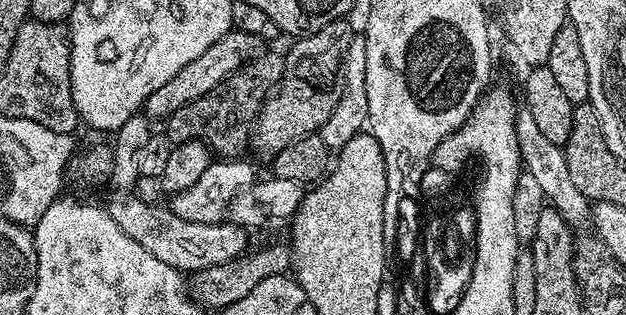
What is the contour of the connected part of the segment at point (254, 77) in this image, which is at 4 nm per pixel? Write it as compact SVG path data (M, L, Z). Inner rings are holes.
M278 51L257 55L246 64L241 64L236 72L231 72L214 90L202 94L194 102L186 102L178 110L174 110L167 117L166 133L173 145L186 143L188 140L200 140L211 149L213 153L221 152L221 157L236 158L240 152L249 145L250 133L254 127L257 113L260 112L262 94L279 80L284 70L284 57Z

